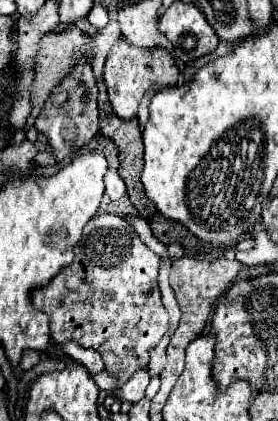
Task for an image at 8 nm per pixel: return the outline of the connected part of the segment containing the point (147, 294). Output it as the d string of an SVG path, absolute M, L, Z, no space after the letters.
M116 214L94 216L74 246L74 254L74 264L46 288L36 290L32 302L50 316L54 342L72 340L100 352L106 372L116 376L116 388L122 388L136 370L148 366L150 348L162 340L168 328L168 312L158 288L160 256L140 240L132 224Z

